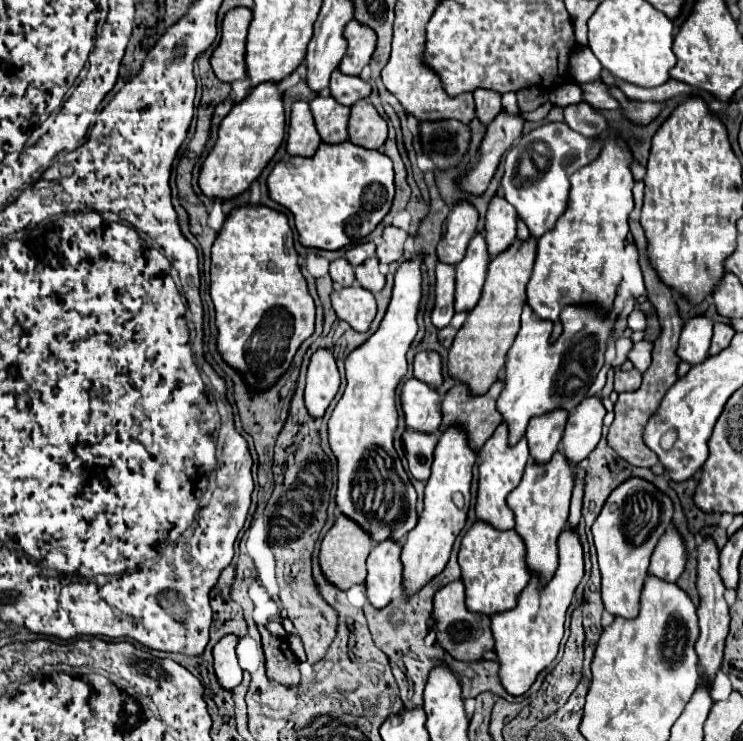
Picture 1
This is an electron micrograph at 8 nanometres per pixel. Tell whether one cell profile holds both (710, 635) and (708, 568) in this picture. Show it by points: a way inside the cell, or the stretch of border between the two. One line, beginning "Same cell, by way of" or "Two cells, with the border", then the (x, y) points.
Same cell, by way of (711, 602)

